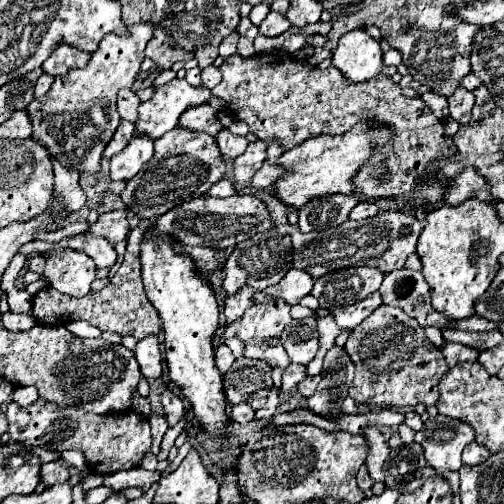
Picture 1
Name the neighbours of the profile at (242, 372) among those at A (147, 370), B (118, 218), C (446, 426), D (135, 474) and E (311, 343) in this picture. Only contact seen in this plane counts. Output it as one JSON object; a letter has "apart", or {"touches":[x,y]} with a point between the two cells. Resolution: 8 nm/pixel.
{"A":"apart","B":"apart","C":"apart","D":"apart","E":"apart"}

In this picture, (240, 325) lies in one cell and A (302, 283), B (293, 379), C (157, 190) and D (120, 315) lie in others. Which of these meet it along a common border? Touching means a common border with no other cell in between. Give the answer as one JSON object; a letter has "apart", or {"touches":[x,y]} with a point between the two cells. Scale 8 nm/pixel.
{"A":{"touches":[271,299]},"B":"apart","C":"apart","D":"apart"}

